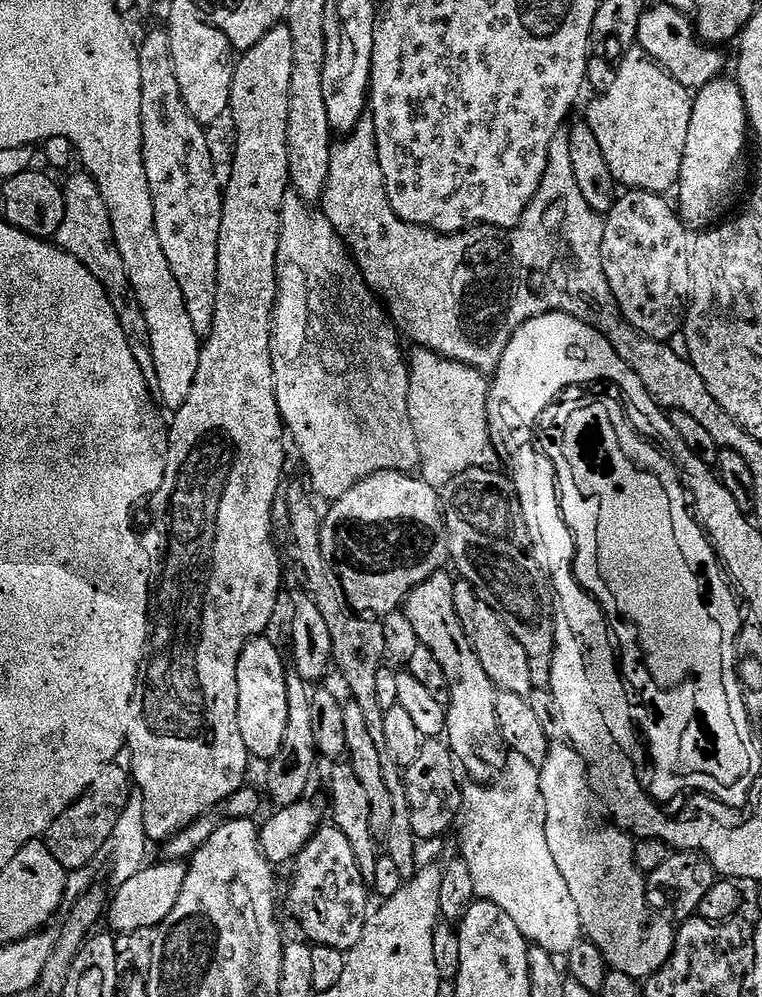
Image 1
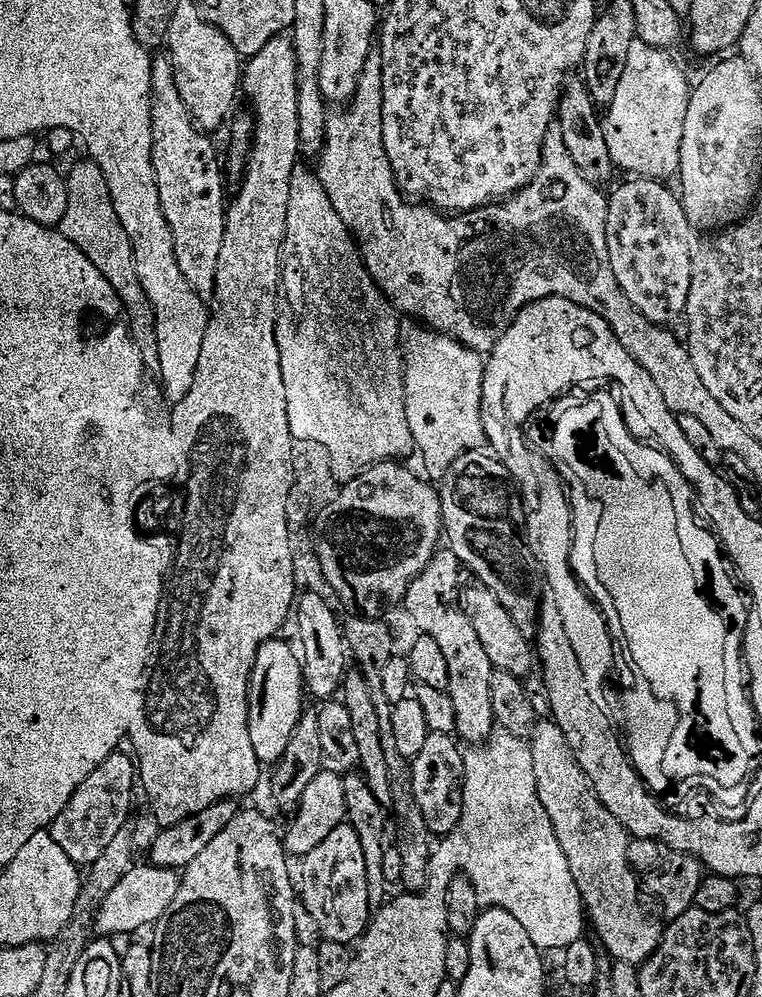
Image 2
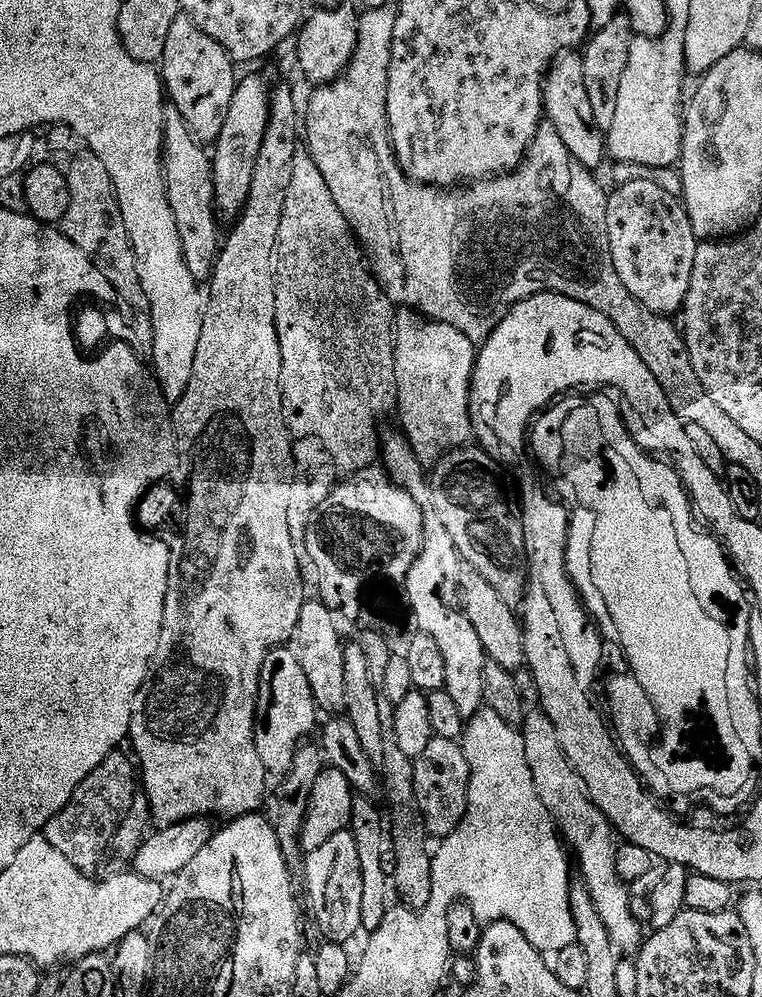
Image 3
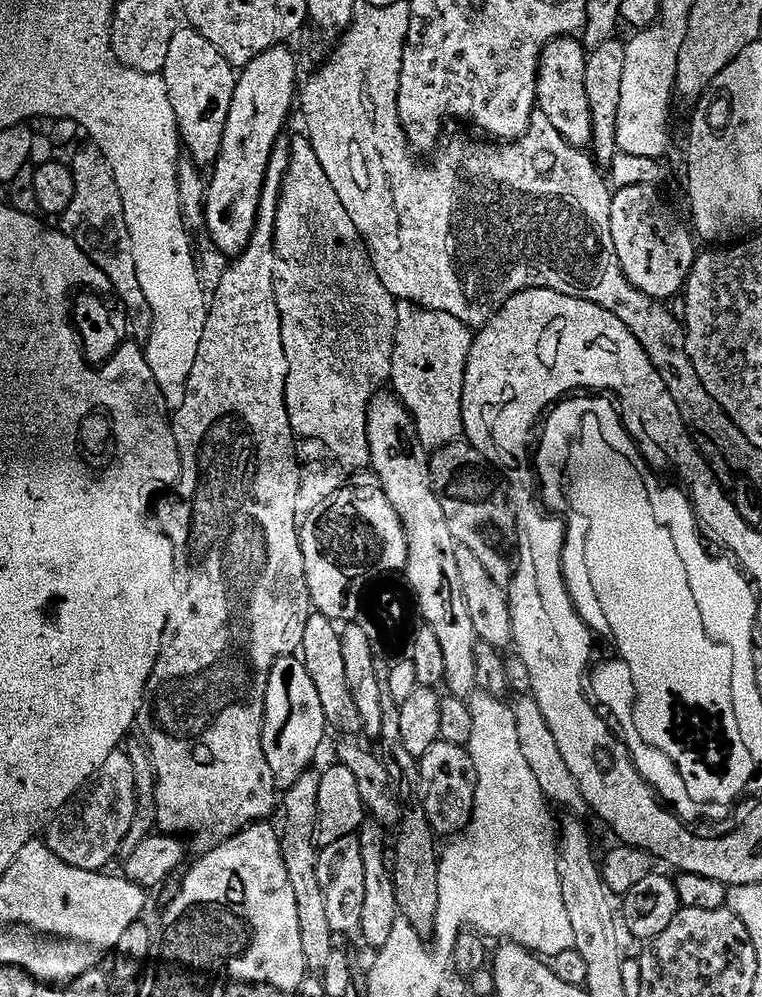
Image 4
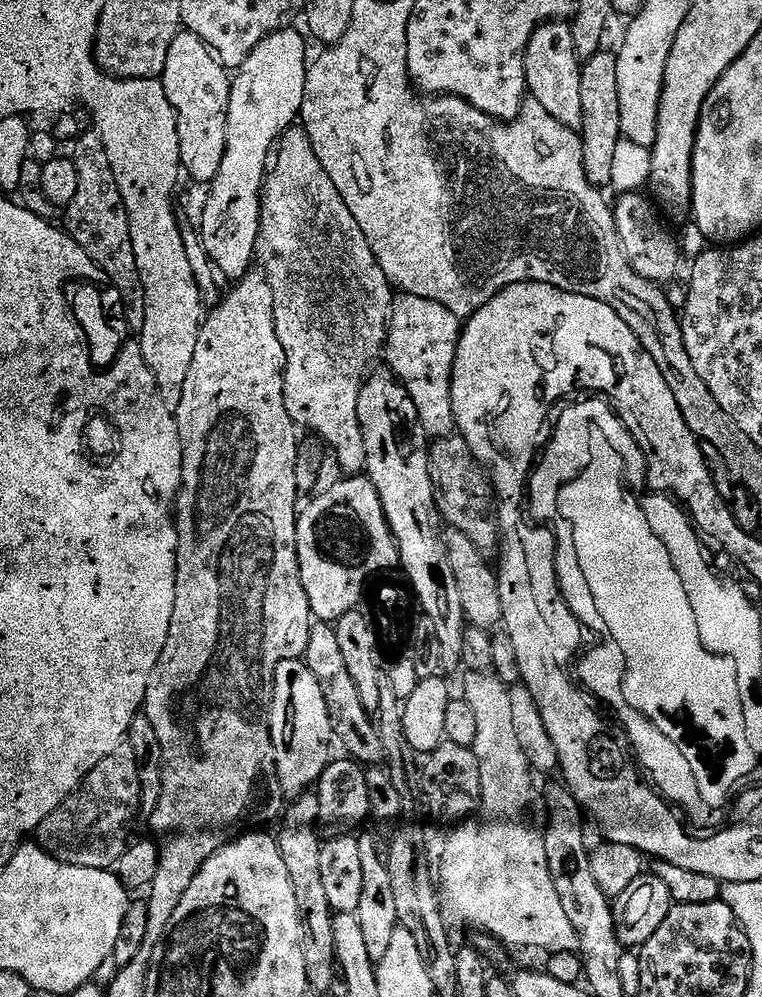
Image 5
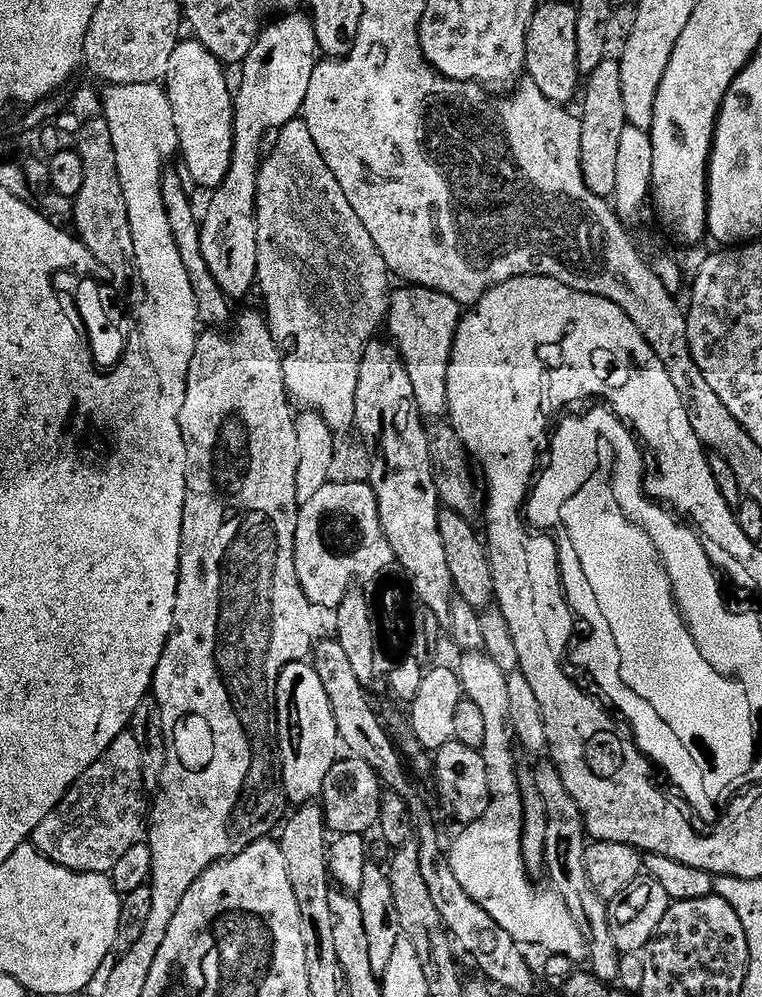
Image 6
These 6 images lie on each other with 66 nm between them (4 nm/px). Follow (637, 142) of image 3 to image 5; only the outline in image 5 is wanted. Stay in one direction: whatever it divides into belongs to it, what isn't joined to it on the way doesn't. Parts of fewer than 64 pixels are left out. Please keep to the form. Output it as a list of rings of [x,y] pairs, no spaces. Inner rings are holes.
[[[664,12],[662,16],[637,16],[629,23],[632,25],[624,36],[624,45],[618,48],[618,106],[622,118],[620,135],[630,142],[638,142],[638,146],[651,148],[656,142],[666,62],[670,58],[674,38],[678,38],[678,30],[682,30],[687,21],[688,18],[666,16]]]

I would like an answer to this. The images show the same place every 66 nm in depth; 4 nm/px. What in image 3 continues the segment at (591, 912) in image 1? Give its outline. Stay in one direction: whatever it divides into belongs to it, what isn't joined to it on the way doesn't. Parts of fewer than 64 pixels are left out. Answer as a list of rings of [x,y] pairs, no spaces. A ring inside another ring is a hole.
[[[525,711],[522,735],[526,748],[526,762],[530,762],[530,771],[534,774],[534,790],[538,790],[542,806],[546,806],[546,810],[555,820],[563,843],[574,853],[575,863],[576,860],[580,863],[580,872],[584,875],[581,876],[582,883],[587,886],[590,898],[594,898],[594,906],[598,906],[598,914],[606,925],[612,945],[621,953],[635,953],[645,939],[646,932],[632,913],[629,885],[618,874],[618,836],[612,823],[592,801],[592,795],[588,793],[584,779],[576,773],[574,766],[566,758],[562,742],[558,742],[558,730],[554,730],[554,722],[550,722],[544,711]]]

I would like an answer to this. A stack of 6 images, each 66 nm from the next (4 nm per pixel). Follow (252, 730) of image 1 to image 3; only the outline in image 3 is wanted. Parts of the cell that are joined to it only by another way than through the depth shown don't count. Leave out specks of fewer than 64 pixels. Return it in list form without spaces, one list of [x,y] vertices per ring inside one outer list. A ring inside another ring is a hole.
[[[288,646],[272,649],[262,666],[256,703],[256,745],[265,772],[276,778],[283,777],[294,762],[297,748],[307,737],[304,735],[315,726],[316,715],[316,699],[310,690],[310,682],[306,682],[306,670],[302,670],[295,651]]]

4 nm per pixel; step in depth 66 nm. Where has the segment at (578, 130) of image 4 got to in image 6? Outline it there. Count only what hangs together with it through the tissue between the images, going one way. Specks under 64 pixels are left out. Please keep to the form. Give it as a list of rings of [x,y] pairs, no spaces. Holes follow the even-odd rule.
[[[570,6],[557,15],[537,15],[528,27],[524,67],[526,76],[538,84],[548,100],[564,101],[571,98],[572,87],[575,86],[576,79],[581,79],[582,76],[578,68],[578,26],[575,7]]]

